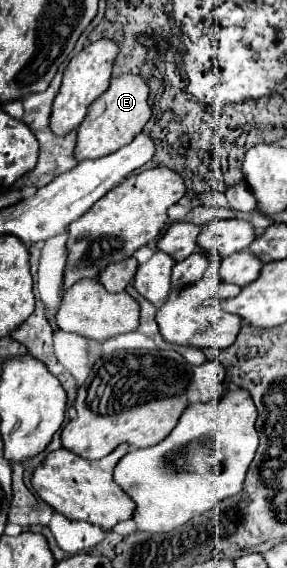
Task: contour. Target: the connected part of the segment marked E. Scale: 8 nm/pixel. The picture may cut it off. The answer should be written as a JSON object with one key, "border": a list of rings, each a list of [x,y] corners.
{"border":[[[123,73],[119,77],[113,77],[109,89],[91,103],[85,121],[77,129],[79,133],[75,147],[77,159],[79,161],[95,159],[131,143],[133,137],[145,127],[145,123],[151,117],[151,107],[147,103],[147,97],[149,97],[149,87],[143,77],[133,73]]]}

